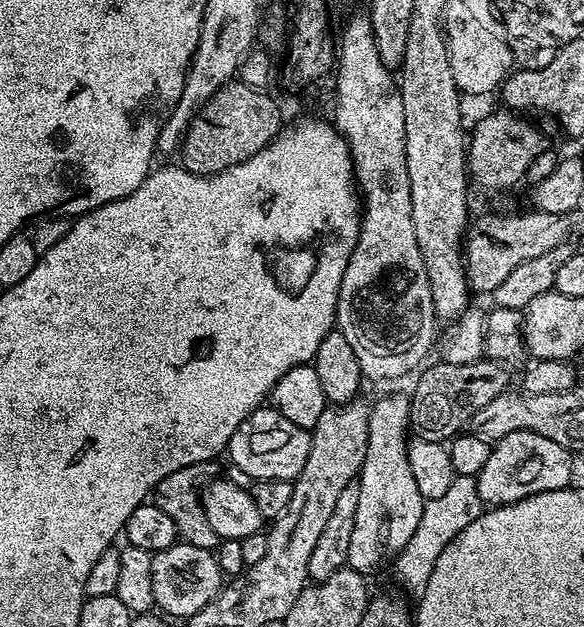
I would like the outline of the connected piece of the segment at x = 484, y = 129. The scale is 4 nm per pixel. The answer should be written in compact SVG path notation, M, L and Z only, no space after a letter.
M512 110L504 112L492 112L489 116L484 116L476 124L476 129L471 129L470 139L466 144L466 169L473 185L485 188L488 192L500 192L503 188L512 188L521 179L528 175L530 162L538 158L549 147L548 140L531 124L528 120L519 120L517 113Z

